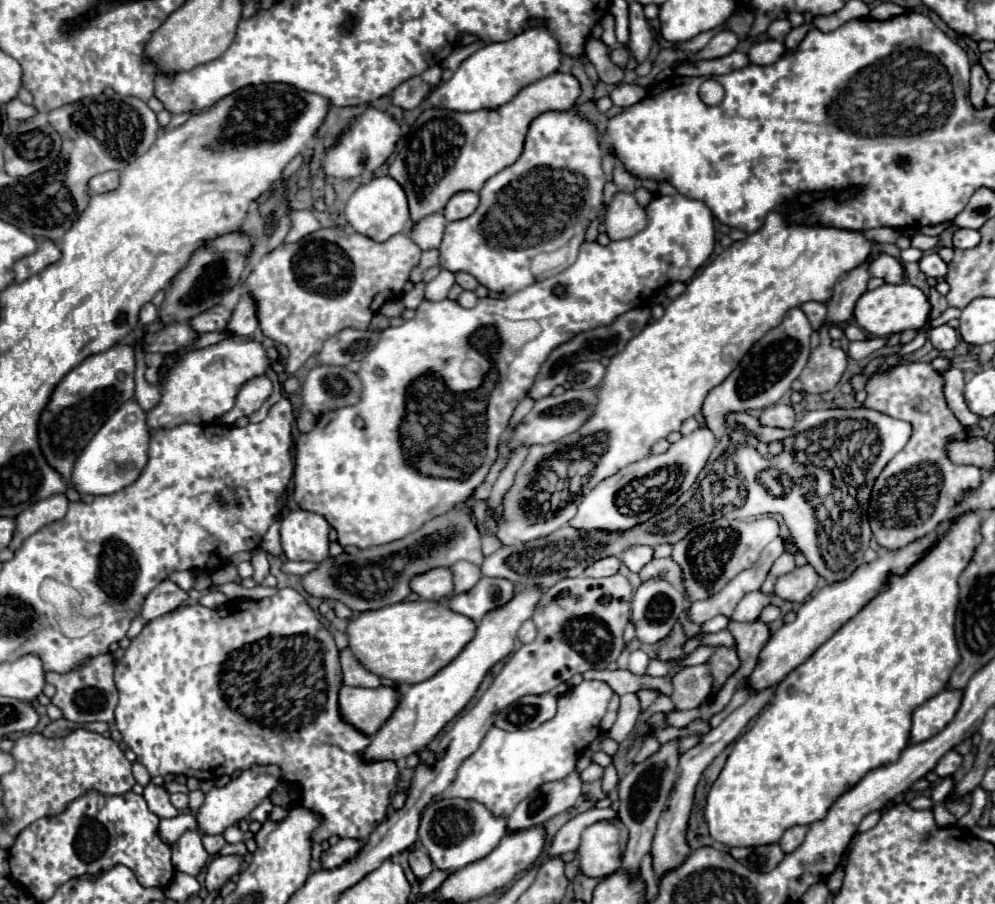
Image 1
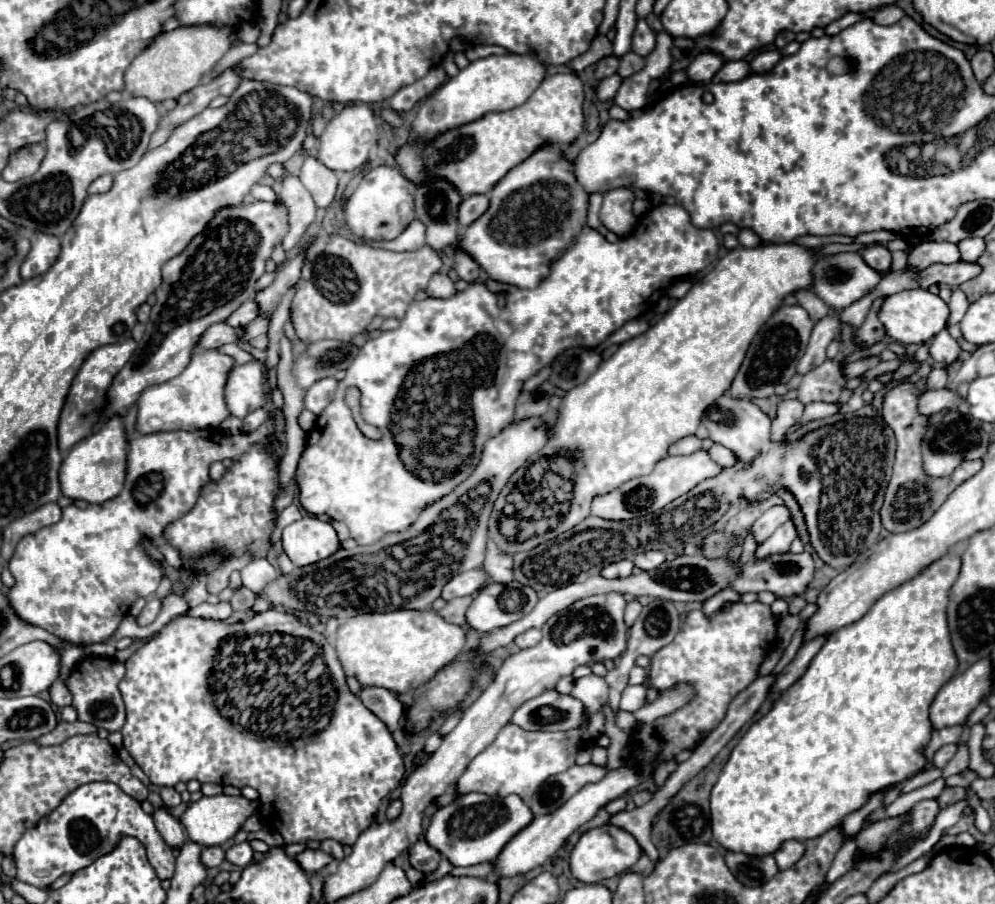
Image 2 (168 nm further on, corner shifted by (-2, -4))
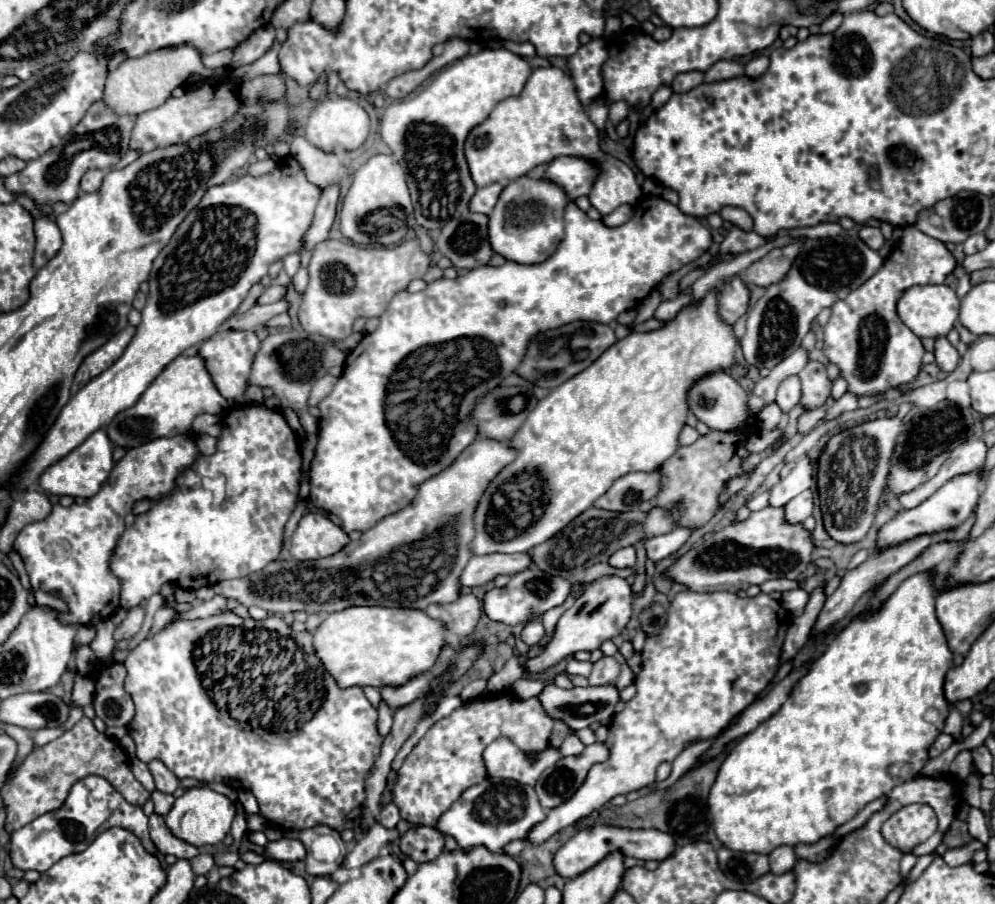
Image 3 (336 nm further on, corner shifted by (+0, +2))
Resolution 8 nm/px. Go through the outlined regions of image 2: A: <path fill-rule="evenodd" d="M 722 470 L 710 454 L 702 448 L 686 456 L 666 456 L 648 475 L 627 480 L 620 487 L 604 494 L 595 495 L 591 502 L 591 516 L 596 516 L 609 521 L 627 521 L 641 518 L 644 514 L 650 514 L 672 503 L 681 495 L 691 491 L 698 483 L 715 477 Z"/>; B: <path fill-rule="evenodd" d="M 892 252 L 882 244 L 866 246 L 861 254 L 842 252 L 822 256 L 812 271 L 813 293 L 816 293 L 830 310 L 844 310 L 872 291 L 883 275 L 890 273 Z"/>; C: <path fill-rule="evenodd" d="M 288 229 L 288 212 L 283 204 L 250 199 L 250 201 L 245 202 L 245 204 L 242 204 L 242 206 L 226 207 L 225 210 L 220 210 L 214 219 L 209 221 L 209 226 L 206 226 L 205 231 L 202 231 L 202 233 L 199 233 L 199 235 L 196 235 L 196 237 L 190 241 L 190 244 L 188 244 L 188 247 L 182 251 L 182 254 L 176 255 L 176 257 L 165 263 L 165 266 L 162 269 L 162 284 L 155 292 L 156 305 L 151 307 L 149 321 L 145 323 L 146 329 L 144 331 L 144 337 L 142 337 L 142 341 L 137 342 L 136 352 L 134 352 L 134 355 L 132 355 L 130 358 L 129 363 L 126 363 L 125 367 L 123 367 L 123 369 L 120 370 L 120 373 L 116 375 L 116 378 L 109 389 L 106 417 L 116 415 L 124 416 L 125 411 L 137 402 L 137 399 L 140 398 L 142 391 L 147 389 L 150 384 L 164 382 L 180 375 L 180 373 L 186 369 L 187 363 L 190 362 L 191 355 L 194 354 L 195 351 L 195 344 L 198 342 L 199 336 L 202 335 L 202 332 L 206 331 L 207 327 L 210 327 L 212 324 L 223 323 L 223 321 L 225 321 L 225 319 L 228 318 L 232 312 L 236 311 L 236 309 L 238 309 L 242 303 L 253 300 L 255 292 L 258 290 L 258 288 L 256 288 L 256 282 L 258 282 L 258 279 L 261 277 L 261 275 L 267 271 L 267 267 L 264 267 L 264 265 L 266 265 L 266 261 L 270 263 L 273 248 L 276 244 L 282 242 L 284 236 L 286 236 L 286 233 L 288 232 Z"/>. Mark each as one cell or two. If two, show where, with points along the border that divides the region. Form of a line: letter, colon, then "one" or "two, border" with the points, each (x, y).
A: one
B: two, border (861, 254), (861, 258), (882, 276)
C: one

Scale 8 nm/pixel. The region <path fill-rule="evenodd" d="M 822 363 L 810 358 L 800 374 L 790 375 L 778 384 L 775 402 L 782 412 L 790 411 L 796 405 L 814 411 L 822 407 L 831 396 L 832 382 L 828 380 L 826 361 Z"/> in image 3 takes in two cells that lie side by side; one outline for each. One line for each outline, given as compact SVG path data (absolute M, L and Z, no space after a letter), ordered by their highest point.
M810 358L799 374L801 397L798 405L806 409L806 412L822 407L831 396L832 382L828 380L826 361L821 360L821 362L818 363L814 358Z
M799 374L790 375L778 384L775 402L782 412L786 413L798 405L801 397L801 382Z

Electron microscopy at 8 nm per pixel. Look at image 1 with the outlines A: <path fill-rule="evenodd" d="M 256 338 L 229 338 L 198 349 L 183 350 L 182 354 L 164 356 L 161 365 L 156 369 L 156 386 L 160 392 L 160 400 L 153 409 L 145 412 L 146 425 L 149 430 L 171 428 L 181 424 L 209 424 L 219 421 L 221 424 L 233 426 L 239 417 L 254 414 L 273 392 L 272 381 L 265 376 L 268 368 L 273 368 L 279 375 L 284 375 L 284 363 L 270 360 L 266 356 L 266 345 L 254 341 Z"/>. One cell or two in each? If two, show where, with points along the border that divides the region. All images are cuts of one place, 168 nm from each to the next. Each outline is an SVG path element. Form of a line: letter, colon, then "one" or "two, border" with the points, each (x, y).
A: two, border (264, 375), (258, 374), (250, 378), (238, 390), (231, 408), (218, 420)

